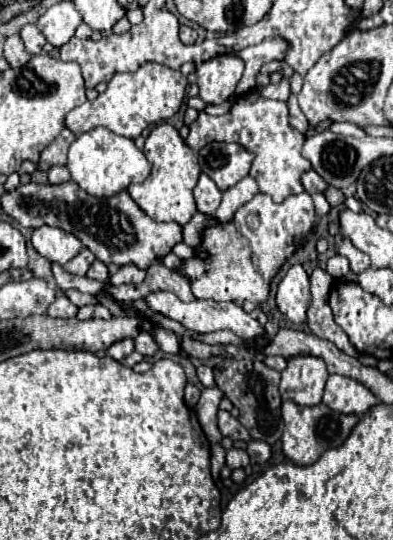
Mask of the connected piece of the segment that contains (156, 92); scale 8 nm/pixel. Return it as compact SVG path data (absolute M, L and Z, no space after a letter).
M147 62L137 72L115 74L103 94L99 94L91 102L87 100L85 104L73 108L65 116L65 128L69 128L75 136L79 136L97 126L105 126L115 134L137 138L145 128L171 118L179 110L185 96L185 88L187 88L187 76L183 76L179 70Z

